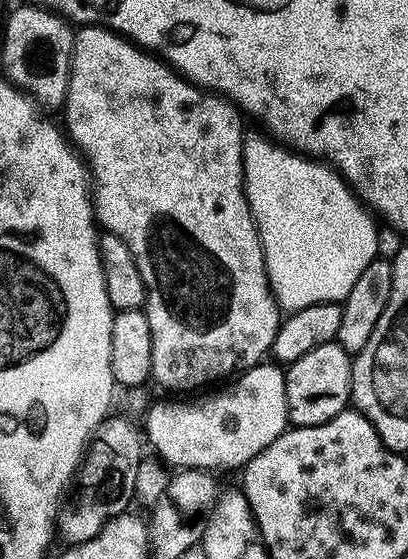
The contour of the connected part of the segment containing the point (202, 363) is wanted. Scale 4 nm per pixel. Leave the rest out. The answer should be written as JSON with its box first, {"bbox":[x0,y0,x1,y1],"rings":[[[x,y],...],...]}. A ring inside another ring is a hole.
{"bbox":[64,26,284,392],"rings":[[[86,26],[77,33],[74,41],[70,92],[67,94],[64,107],[65,114],[65,131],[90,169],[94,211],[99,225],[109,235],[118,237],[126,245],[127,253],[134,258],[134,267],[140,270],[142,280],[146,283],[147,293],[151,297],[166,296],[166,301],[162,304],[162,328],[167,332],[167,336],[163,340],[161,337],[160,342],[155,343],[154,346],[153,383],[163,384],[166,388],[175,388],[178,392],[194,392],[205,384],[216,383],[217,380],[229,381],[235,375],[234,368],[247,370],[262,364],[271,355],[271,348],[283,325],[284,314],[278,307],[266,278],[266,259],[262,250],[262,239],[246,197],[243,113],[221,95],[207,92],[197,84],[190,83],[185,76],[175,72],[165,60],[139,48],[137,44],[130,43],[125,36],[111,32],[109,28]],[[182,296],[202,297],[199,298],[198,305],[194,300],[182,300]]]}

